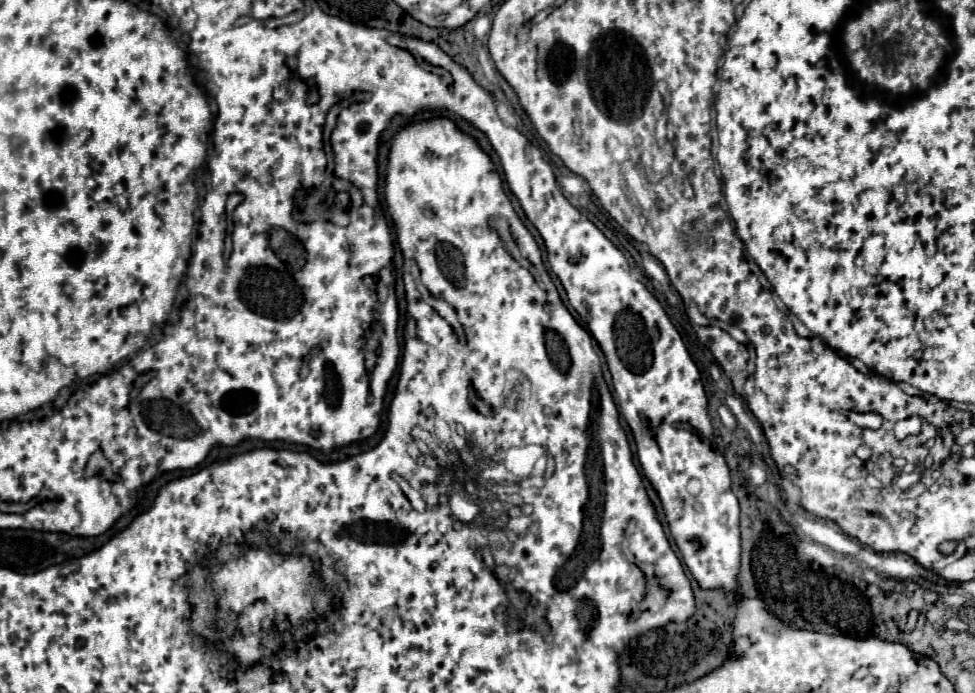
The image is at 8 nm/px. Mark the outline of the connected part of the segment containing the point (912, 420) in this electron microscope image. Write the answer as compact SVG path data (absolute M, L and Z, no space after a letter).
M912 416L906 420L900 421L897 423L897 439L898 440L903 440L905 436L900 435L900 434L905 434L905 433L900 433L900 432L909 432L906 434L911 434L911 435L918 435L921 432L921 421L919 420L919 417L917 416Z

